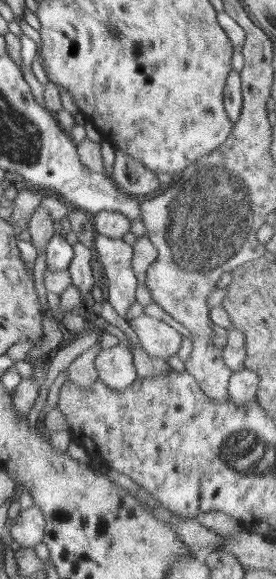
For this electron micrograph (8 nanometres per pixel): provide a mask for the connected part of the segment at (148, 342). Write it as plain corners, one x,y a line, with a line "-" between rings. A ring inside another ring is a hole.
144,314
133,318
130,326
137,333
141,347
153,358
168,360
181,349
182,333
173,326

